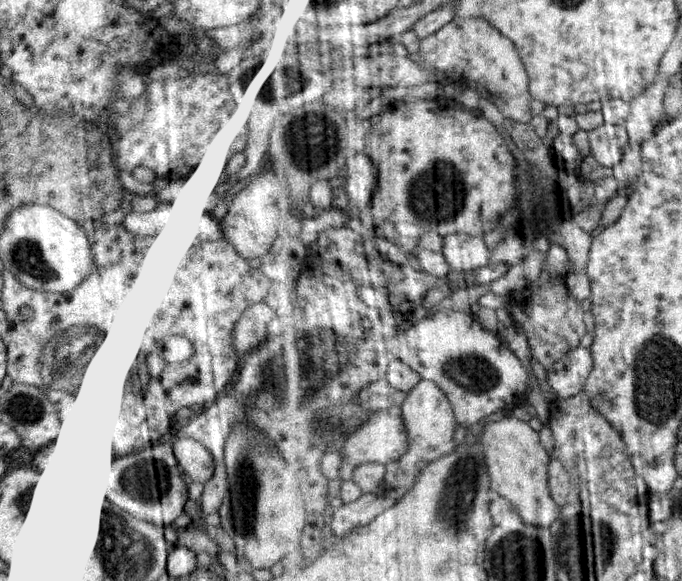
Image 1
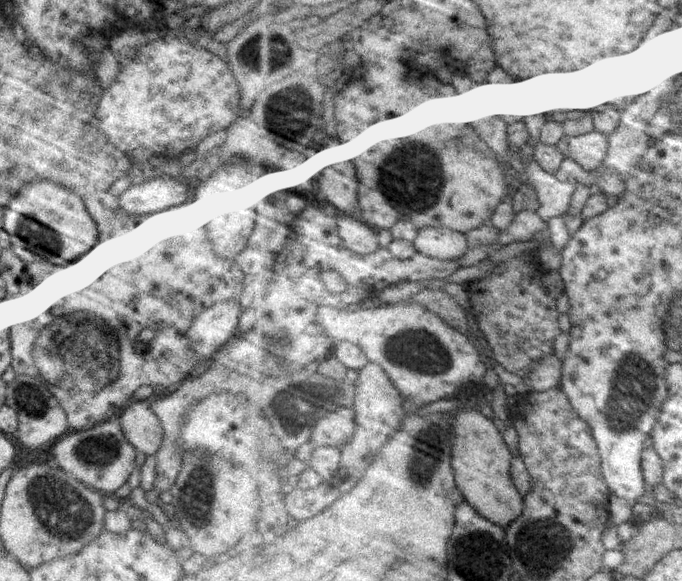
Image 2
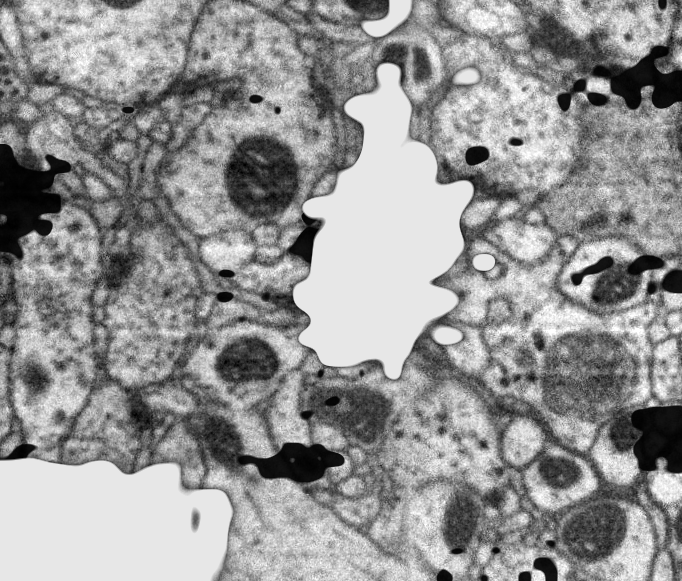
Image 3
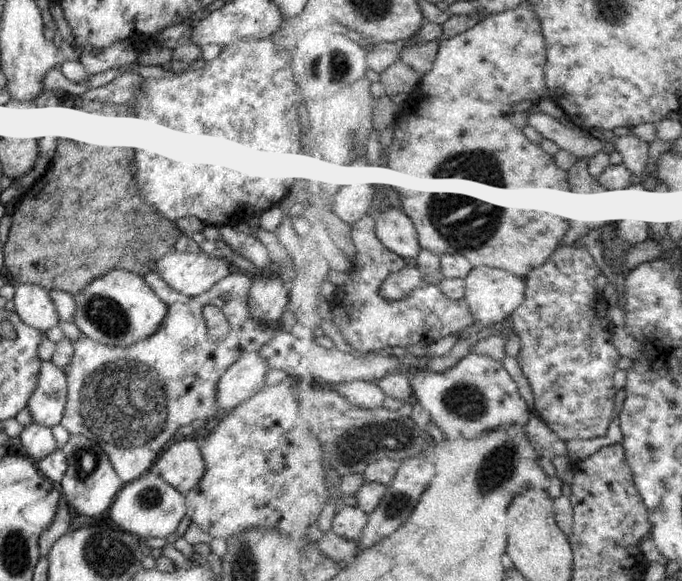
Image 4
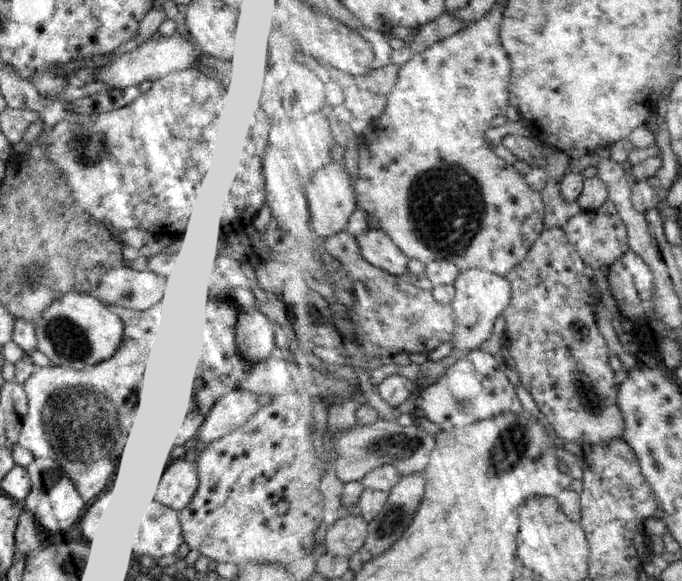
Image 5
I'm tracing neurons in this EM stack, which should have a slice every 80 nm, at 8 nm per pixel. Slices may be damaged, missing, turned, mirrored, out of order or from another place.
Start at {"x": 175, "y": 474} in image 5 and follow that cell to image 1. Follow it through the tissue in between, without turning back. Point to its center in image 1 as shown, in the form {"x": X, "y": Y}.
{"x": 191, "y": 457}

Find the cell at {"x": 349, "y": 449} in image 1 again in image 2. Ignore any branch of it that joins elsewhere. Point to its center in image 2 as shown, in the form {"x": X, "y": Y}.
{"x": 338, "y": 429}

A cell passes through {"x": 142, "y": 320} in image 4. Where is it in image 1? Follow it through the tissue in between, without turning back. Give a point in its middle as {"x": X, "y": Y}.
{"x": 43, "y": 249}

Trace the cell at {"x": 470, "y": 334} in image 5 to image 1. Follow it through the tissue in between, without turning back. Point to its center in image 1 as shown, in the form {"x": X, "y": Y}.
{"x": 466, "y": 252}

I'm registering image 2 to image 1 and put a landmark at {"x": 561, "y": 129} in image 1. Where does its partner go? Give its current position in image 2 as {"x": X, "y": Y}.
{"x": 544, "y": 132}

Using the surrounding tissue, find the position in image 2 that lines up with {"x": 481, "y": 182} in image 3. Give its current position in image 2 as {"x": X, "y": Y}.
{"x": 185, "y": 150}

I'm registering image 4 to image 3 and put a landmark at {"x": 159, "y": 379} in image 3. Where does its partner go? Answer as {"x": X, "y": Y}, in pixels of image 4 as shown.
{"x": 553, "y": 426}

